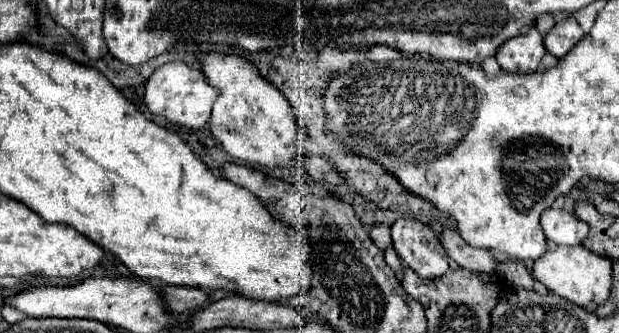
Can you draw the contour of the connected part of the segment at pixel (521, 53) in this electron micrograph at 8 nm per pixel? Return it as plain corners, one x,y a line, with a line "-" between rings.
529,27
499,47
497,61
507,73
533,73
541,67
543,55
543,39
535,27

